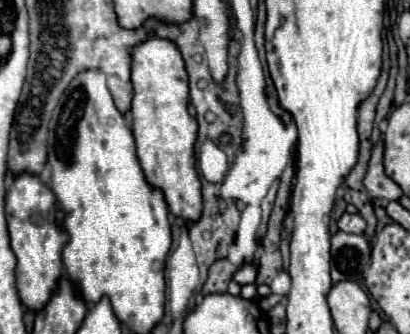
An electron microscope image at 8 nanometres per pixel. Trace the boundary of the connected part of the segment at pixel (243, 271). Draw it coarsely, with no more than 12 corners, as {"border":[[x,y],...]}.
{"border":[[244,263],[234,273],[240,285],[254,283],[258,275],[256,263]]}

